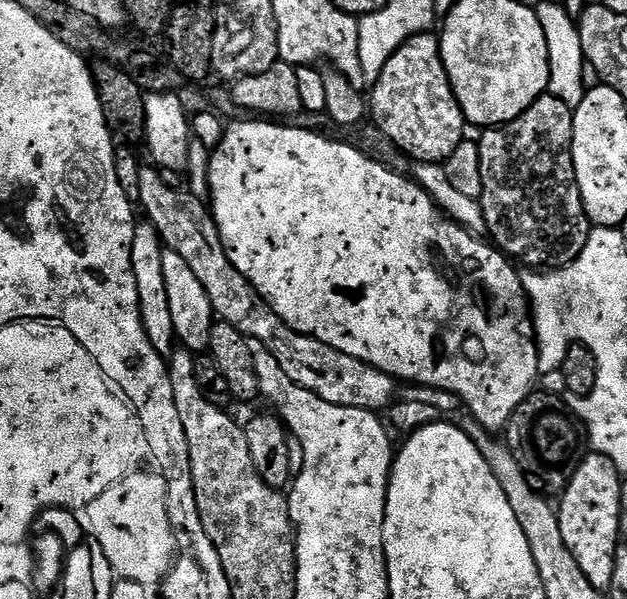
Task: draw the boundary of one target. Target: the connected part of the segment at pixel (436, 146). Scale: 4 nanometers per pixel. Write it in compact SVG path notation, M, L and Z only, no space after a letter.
M419 32L411 36L382 66L382 74L371 87L370 116L376 119L375 127L394 141L409 161L440 164L466 139L466 121L442 62L439 35Z

